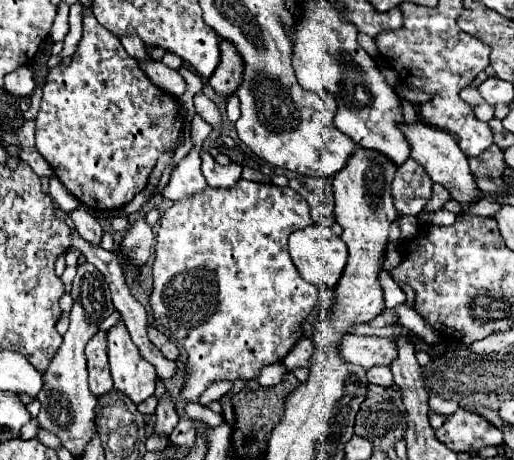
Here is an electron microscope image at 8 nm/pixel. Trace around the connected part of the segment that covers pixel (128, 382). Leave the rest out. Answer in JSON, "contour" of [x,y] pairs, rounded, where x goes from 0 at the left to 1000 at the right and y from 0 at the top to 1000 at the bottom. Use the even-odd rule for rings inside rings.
{"contour":[[[235,691],[208,717],[208,770],[224,843],[263,870],[263,878],[286,870],[302,848],[302,796],[274,774]]]}

